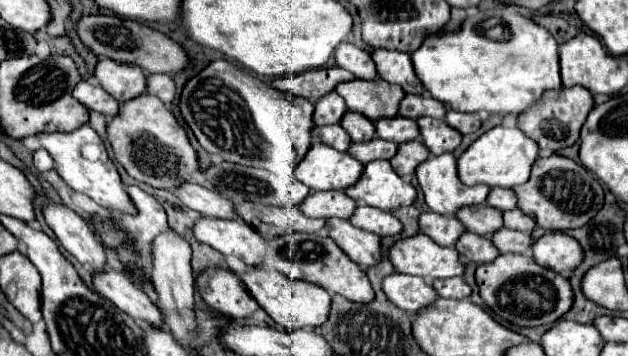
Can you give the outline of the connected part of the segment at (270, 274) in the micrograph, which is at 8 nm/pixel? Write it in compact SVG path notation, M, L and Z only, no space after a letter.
M251 267L247 273L239 275L247 285L257 303L267 311L267 315L285 327L285 331L297 329L315 329L321 327L329 319L331 311L331 293L323 291L323 287L315 287L313 283L289 281L285 275L277 271L267 271L265 267Z

